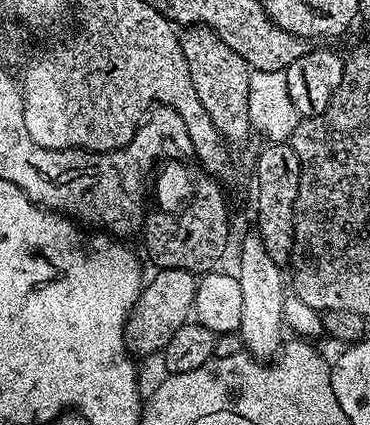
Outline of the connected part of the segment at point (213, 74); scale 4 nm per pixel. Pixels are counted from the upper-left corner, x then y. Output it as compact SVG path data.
M192 25L188 32L180 35L180 48L186 57L186 69L190 69L190 81L194 85L194 93L198 101L202 101L202 109L210 113L210 121L214 121L214 129L218 129L220 138L225 144L240 143L247 135L253 134L250 121L250 77L252 71L218 33L209 27Z

